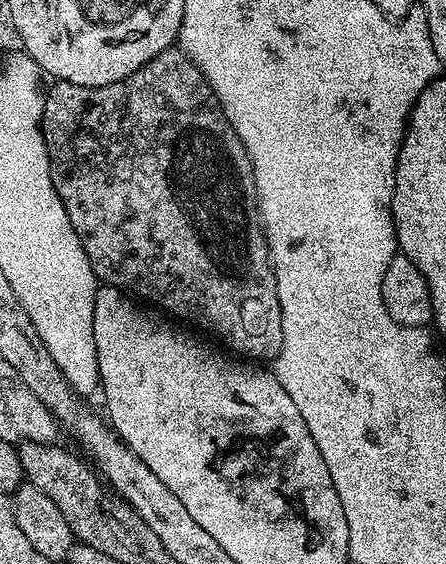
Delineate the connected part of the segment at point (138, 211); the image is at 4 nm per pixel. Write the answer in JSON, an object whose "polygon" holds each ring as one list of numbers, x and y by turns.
{"polygon":[[170,47,119,83,107,83,103,87,79,87,75,83,54,80,52,84,49,93,47,89,44,94,45,106,41,112,41,134,45,136,45,146,49,152,49,174,67,211,67,219,71,219,71,227,75,227,75,235,79,235,83,251,87,251,98,282,116,285,118,289,128,291,138,298,146,297,150,306,158,305,209,333,217,332,227,348,234,349,245,357,258,357,261,361,268,357,269,360,276,358,283,343,283,325,277,284,269,260,269,244,257,211,257,188,253,182,255,167,241,141,240,133,233,122,225,117,221,102,213,94,213,88,207,83,203,71,199,71,199,67,191,63,189,56,180,47]]}

